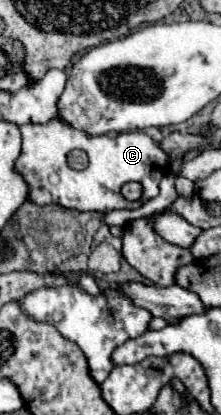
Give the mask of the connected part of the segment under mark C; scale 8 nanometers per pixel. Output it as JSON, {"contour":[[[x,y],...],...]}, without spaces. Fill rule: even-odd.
{"contour":[[[51,120],[49,124],[23,124],[21,128],[21,154],[17,158],[17,172],[23,176],[23,180],[29,184],[29,202],[33,204],[59,204],[63,208],[73,208],[81,212],[111,212],[121,208],[139,208],[143,202],[155,198],[159,194],[159,180],[163,178],[165,170],[169,170],[169,156],[143,132],[111,132],[103,136],[87,136],[81,130],[75,130],[67,126],[61,120]],[[71,150],[83,150],[89,156],[89,166],[85,170],[73,170],[67,164],[67,152]],[[125,182],[139,182],[143,188],[143,196],[137,202],[129,202],[121,196],[121,186]]]}

